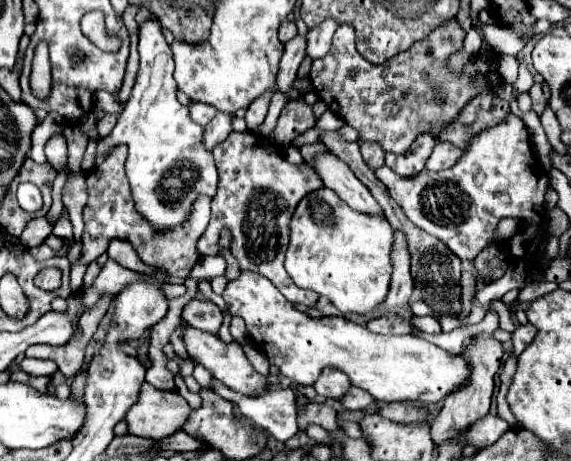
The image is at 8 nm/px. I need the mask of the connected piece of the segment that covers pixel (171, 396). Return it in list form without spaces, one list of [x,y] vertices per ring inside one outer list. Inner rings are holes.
[[[142,384],[138,404],[126,414],[130,434],[162,440],[184,428],[190,416],[188,402],[178,392],[164,392],[150,384]]]

